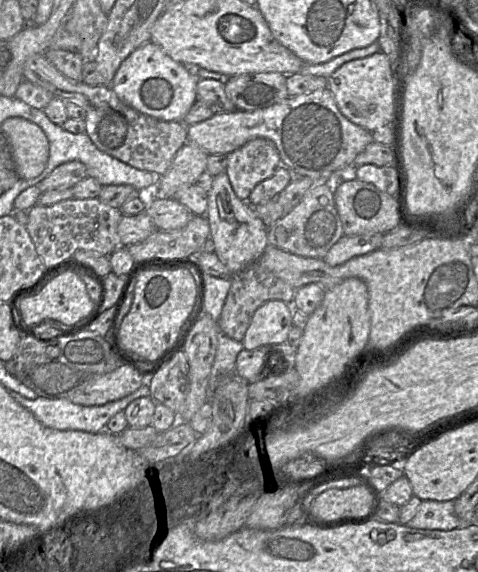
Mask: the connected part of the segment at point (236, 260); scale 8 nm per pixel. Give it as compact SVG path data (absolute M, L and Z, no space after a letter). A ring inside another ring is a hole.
M225 172L213 177L205 217L209 221L209 237L214 243L214 253L232 273L239 273L257 262L268 245L268 228L254 213L251 205L235 195Z

